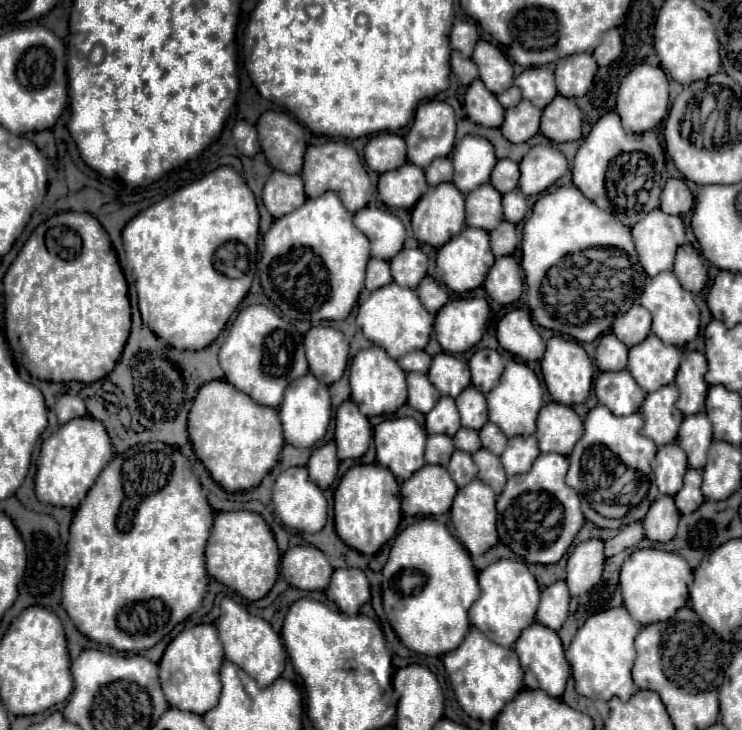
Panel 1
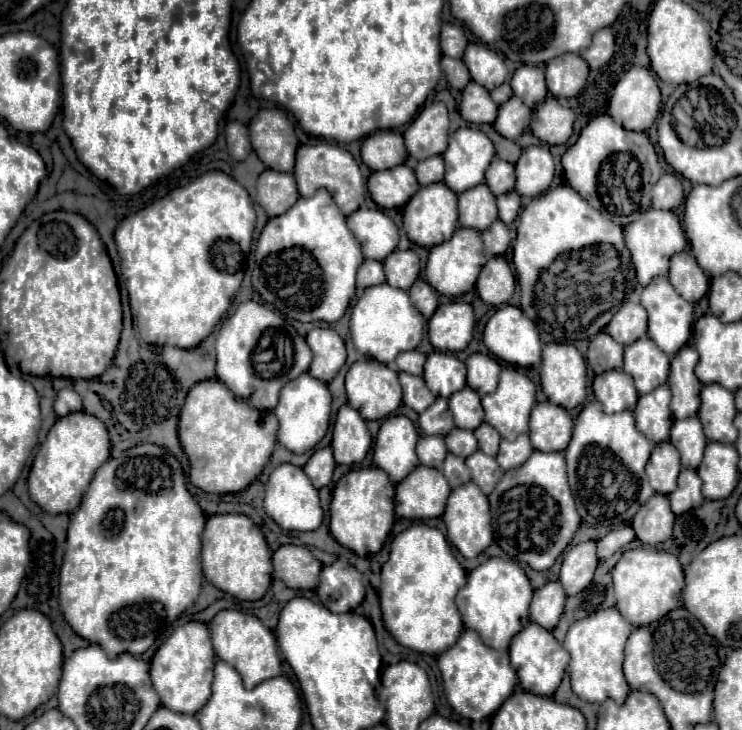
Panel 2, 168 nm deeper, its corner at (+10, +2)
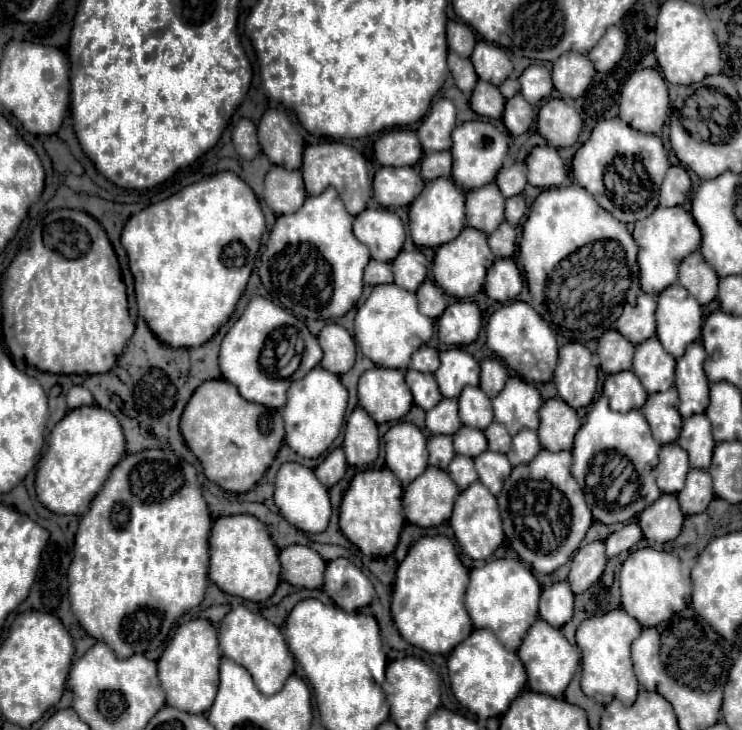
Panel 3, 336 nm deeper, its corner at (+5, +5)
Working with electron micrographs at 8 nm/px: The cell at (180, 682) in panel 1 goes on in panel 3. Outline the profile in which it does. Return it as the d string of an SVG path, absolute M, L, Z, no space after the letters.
M193 619L177 627L173 639L157 661L161 687L167 695L167 705L189 713L207 713L219 685L219 643L217 629L205 619Z

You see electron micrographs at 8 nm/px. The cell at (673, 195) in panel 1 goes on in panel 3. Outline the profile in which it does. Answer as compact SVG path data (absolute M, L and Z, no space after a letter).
M681 165L671 167L661 185L659 205L663 205L663 207L683 205L689 197L689 189L691 189L691 179L689 179L685 167L681 167Z

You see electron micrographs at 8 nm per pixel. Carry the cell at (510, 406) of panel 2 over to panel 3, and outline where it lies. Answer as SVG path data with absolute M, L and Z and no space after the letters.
M509 377L509 381L505 383L501 395L493 397L493 411L495 411L495 421L505 425L507 431L511 435L517 435L521 429L537 429L539 427L539 407L543 405L543 399L537 391L535 385L527 383L521 377Z

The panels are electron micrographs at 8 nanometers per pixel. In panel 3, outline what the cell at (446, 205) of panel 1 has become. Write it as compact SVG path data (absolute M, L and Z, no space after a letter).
M447 177L425 183L421 195L413 201L409 211L409 231L413 243L419 247L439 247L453 241L465 227L465 193Z

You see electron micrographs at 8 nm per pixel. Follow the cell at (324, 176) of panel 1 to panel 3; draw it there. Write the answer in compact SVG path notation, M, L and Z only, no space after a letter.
M339 141L307 145L303 153L301 173L303 173L305 189L309 195L319 195L327 187L335 187L341 201L345 203L345 209L351 215L359 215L367 207L367 201L371 199L371 181L369 181L365 157L351 145L345 145Z

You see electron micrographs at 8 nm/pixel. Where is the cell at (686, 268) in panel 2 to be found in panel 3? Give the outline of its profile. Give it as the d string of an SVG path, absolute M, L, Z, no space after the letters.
M693 251L693 255L687 255L681 261L681 267L679 267L679 283L701 305L707 305L717 295L719 277L713 271L713 267L709 267L709 263L705 263L705 259L701 257L701 253L699 251Z

